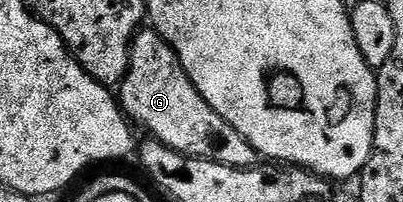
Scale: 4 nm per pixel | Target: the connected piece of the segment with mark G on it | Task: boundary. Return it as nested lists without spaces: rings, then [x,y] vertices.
[[[151,27],[142,28],[134,36],[129,46],[129,64],[119,82],[120,89],[121,112],[134,126],[142,125],[152,140],[162,141],[185,157],[201,157],[217,165],[253,167],[258,164],[257,149],[199,95],[173,48]]]

